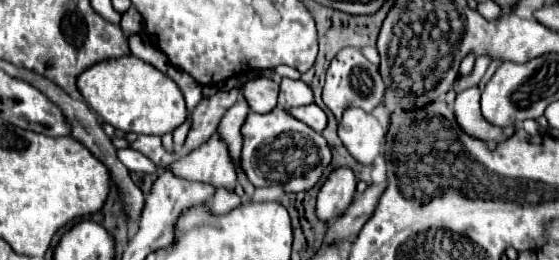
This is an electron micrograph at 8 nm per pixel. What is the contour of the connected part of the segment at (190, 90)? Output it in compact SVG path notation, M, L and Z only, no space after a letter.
M172 65L168 69L167 75L176 82L182 91L186 107L190 113L202 99L202 86L188 73L185 73Z

